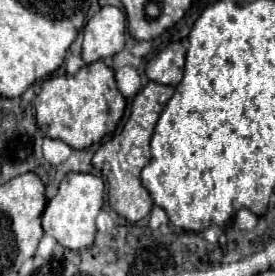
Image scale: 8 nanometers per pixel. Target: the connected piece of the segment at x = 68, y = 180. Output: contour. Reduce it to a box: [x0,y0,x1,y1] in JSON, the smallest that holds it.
[42,173,104,251]

